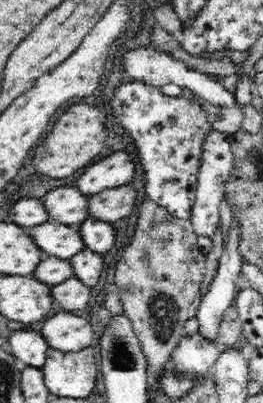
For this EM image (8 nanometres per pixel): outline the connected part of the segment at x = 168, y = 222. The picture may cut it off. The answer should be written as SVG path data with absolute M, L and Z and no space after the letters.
M148 197L138 206L135 204L134 209L134 237L114 267L114 287L157 376L178 341L188 333L185 322L196 316L207 255L200 248L199 235L189 220L176 217Z

